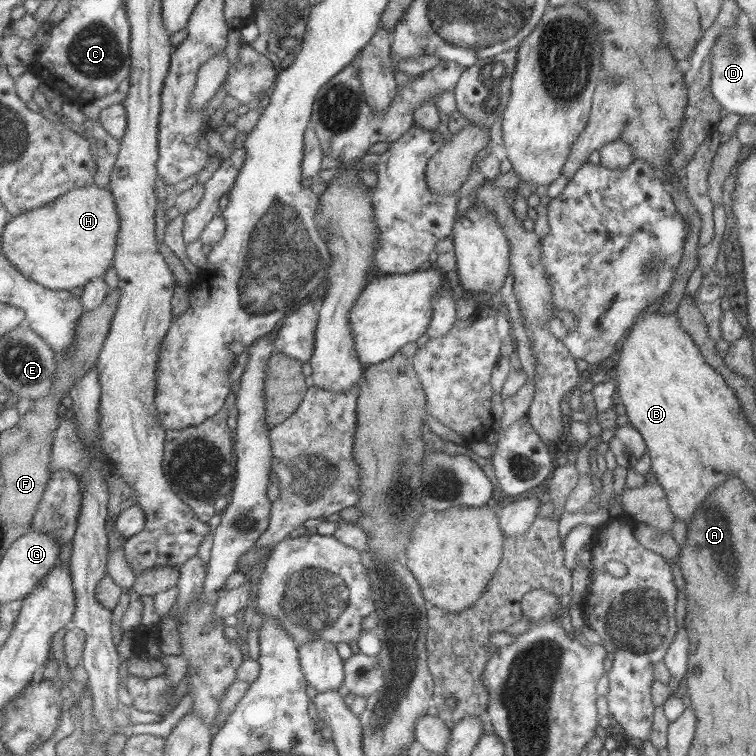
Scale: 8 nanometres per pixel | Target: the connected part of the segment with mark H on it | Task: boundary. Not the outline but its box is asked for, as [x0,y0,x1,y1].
[4,184,122,290]

